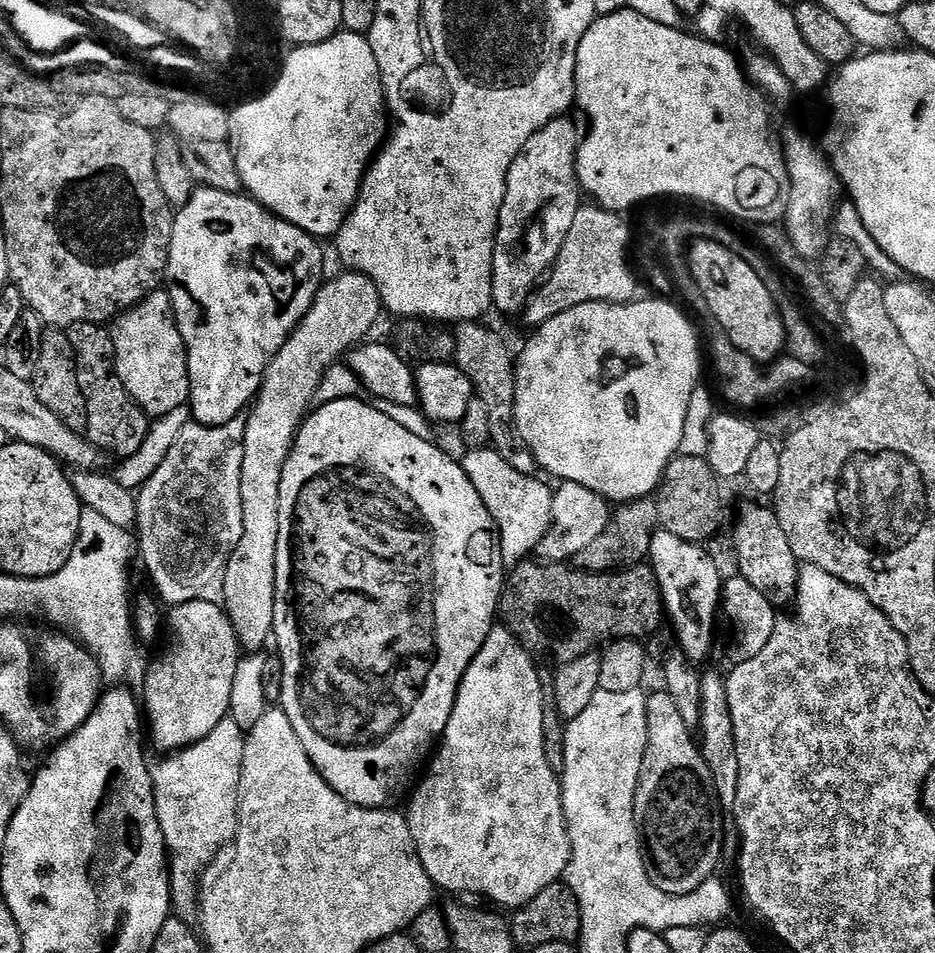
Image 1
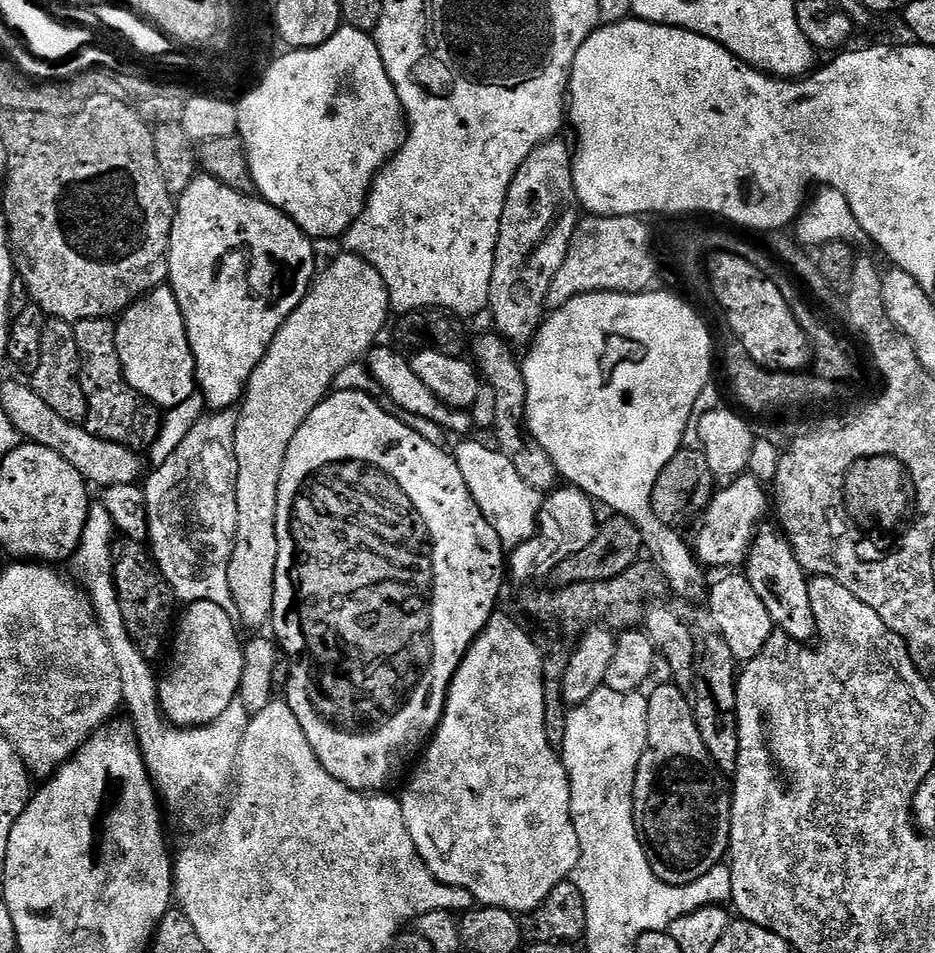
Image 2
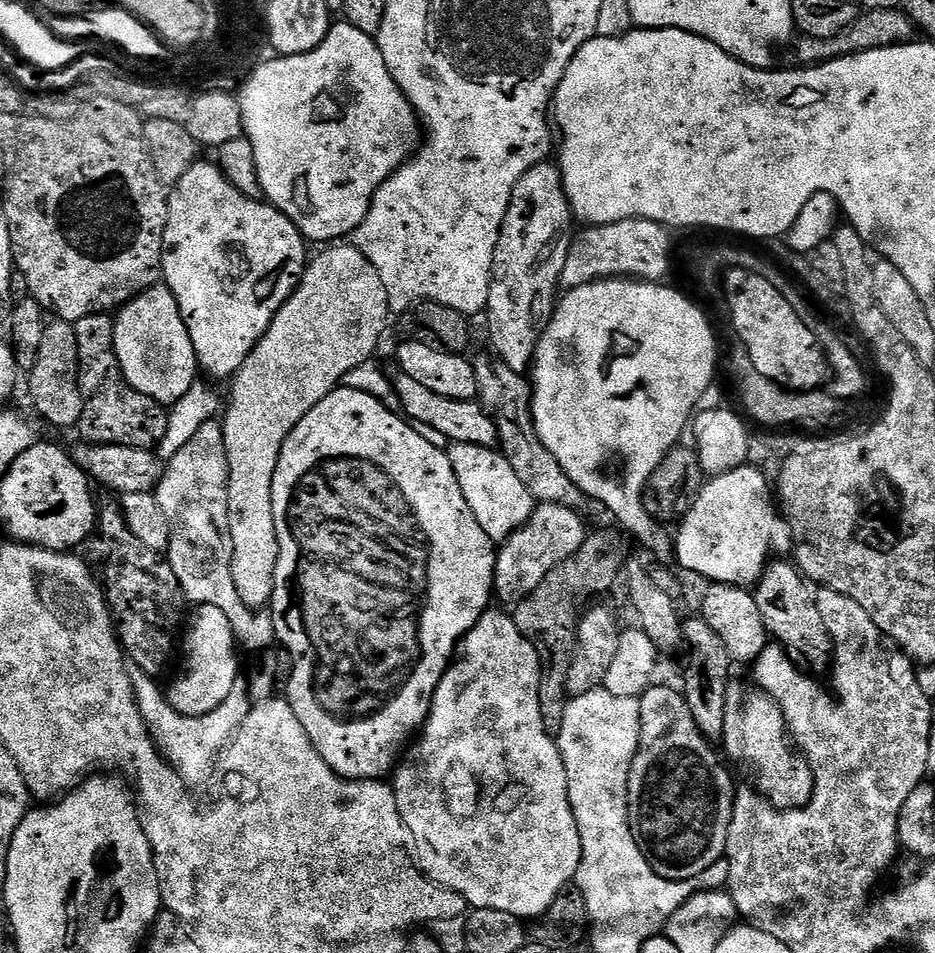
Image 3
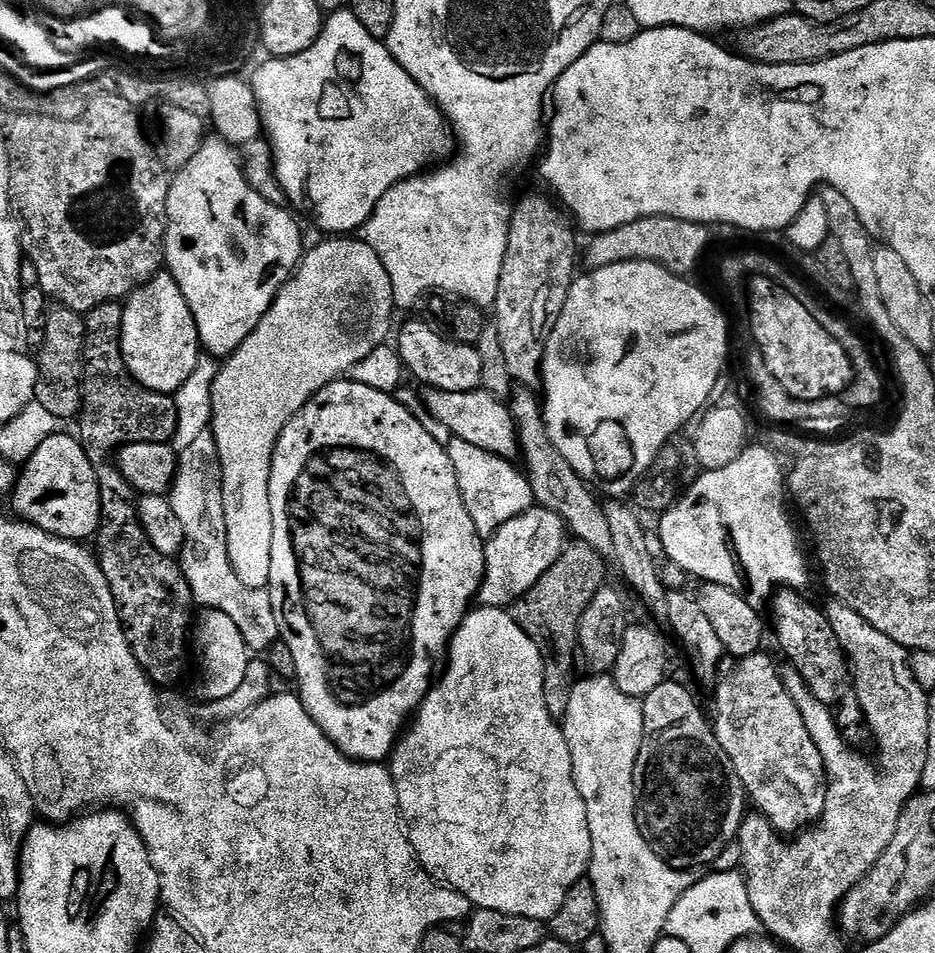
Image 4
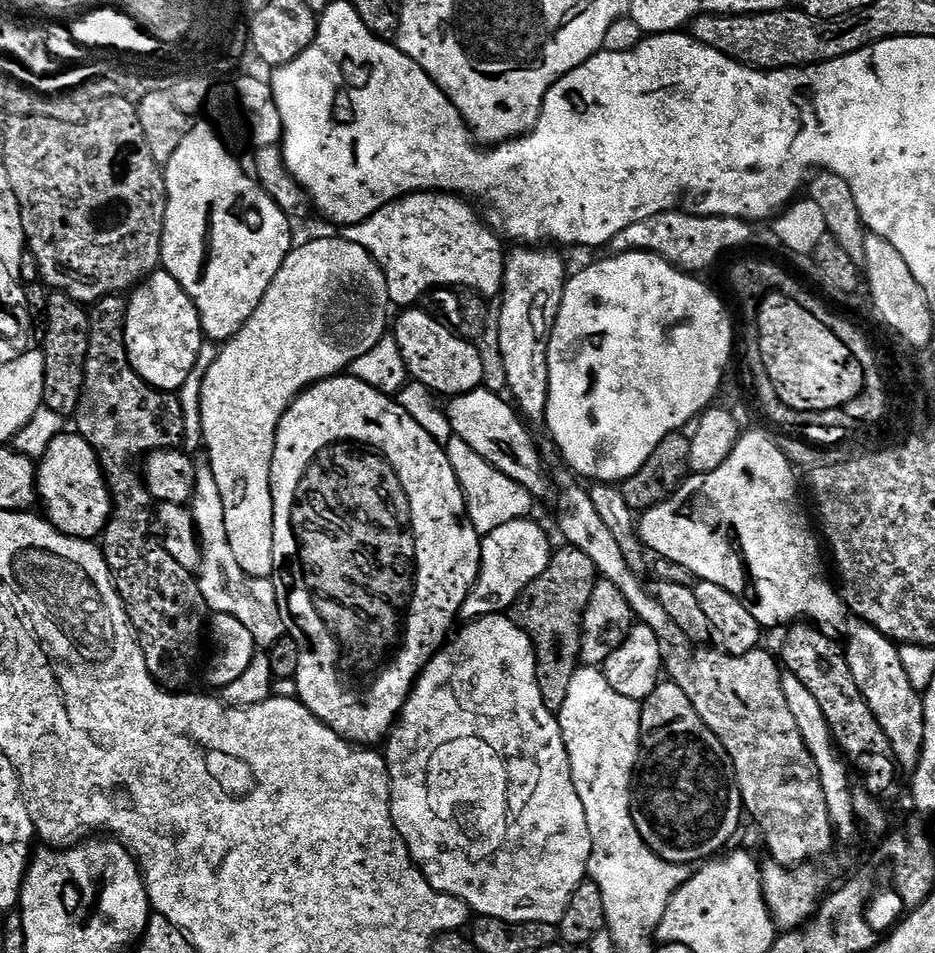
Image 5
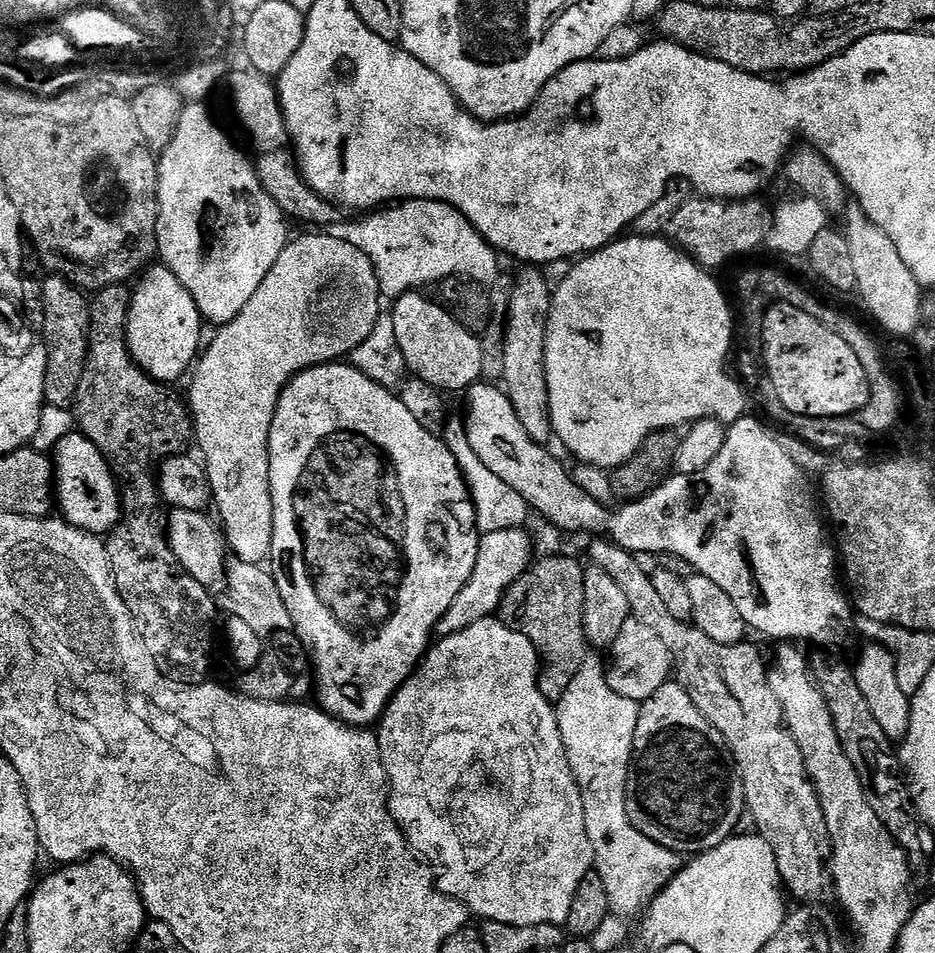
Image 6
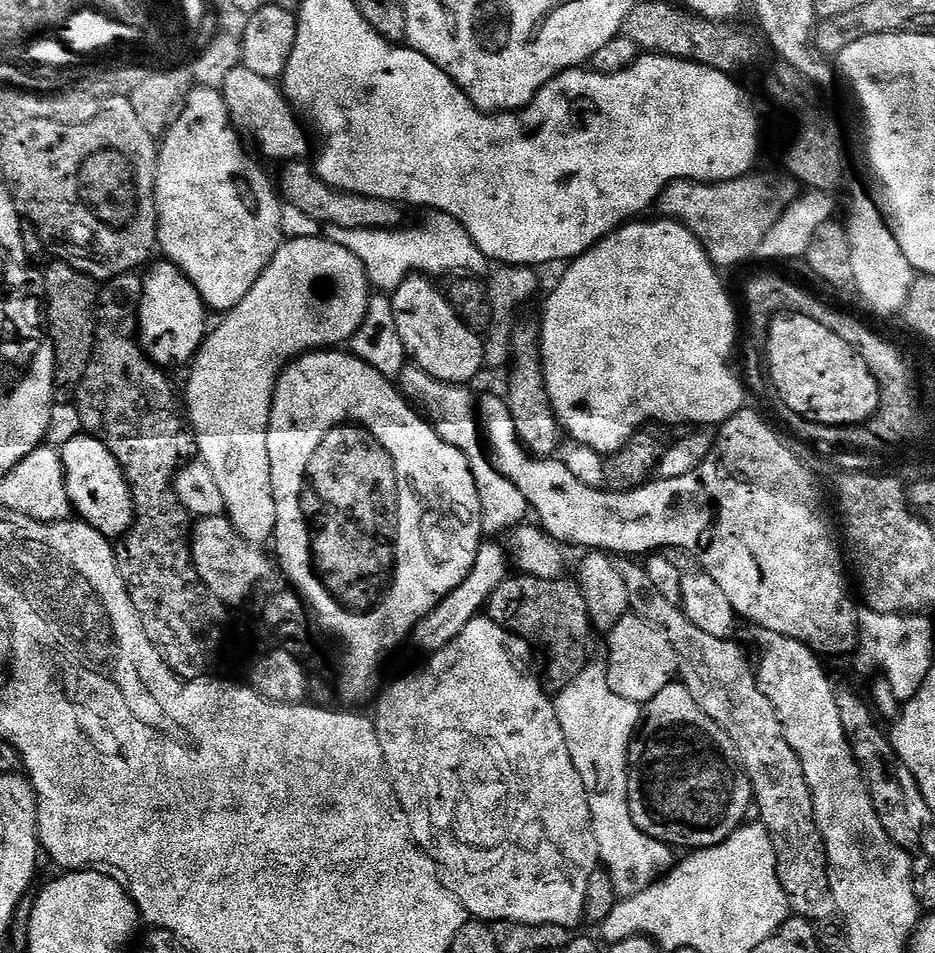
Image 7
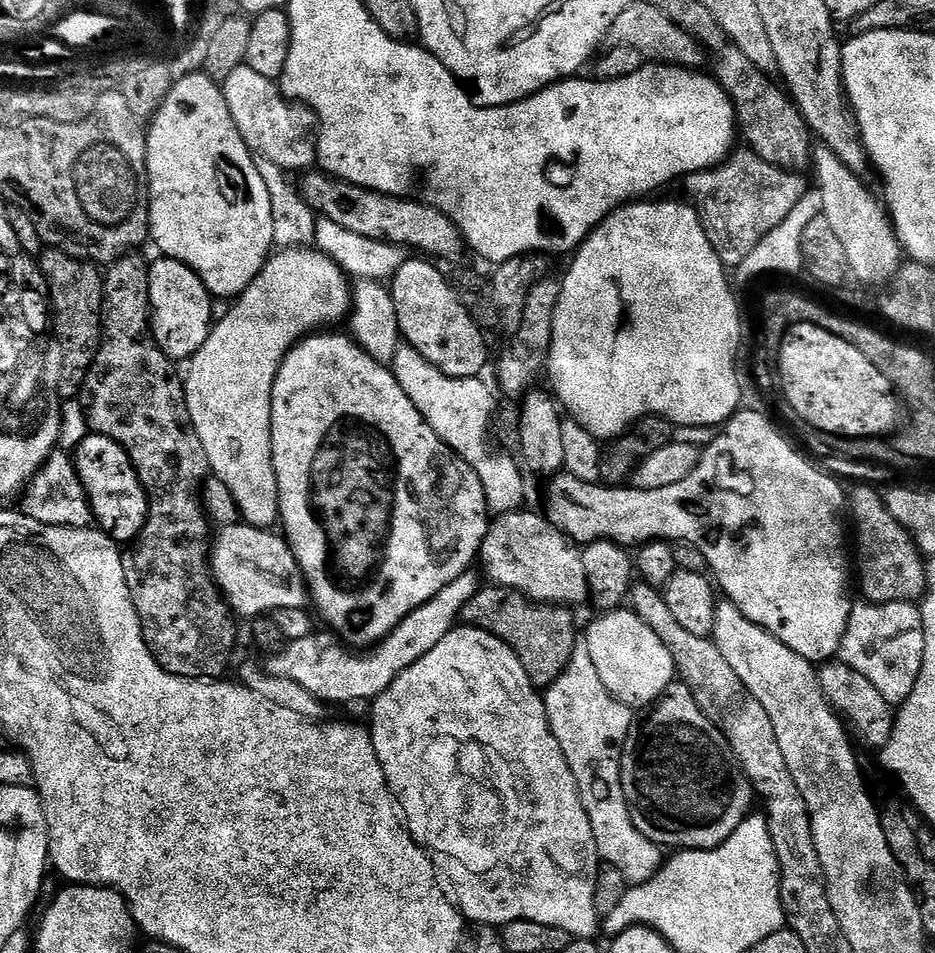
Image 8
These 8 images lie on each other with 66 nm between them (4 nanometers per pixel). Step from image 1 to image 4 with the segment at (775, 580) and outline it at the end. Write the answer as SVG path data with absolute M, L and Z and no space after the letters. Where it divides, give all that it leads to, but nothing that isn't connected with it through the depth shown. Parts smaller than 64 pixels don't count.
M780 590L770 601L772 620L776 623L776 640L784 651L787 663L796 669L796 673L804 680L804 685L831 710L836 724L844 734L844 739L857 742L866 736L864 711L858 702L856 687L850 679L848 657L840 644L838 634L834 634L834 626L830 626L827 615L820 612L796 590Z

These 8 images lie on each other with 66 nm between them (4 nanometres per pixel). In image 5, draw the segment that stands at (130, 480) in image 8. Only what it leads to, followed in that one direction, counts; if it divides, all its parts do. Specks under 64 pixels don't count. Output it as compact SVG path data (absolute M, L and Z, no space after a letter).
M65 430L50 442L50 446L39 457L36 469L36 487L34 489L39 503L44 503L43 515L62 534L73 536L79 540L95 541L104 531L108 519L112 517L112 493L106 479L106 473L100 467L100 459L96 457L96 451L75 431Z

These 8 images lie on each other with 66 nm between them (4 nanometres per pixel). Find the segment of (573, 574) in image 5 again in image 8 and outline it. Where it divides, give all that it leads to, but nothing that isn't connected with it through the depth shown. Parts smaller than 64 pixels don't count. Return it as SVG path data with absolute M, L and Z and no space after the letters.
M484 586L477 590L470 602L466 602L462 620L465 625L497 634L524 632L520 636L520 644L518 643L519 658L530 682L537 689L544 690L564 673L572 655L578 651L578 632L576 636L576 620L572 617L572 612L571 607L531 600L512 588Z

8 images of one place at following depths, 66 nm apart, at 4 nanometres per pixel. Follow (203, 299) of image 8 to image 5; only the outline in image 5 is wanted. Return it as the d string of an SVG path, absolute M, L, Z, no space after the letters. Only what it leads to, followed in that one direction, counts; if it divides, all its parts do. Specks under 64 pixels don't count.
M163 270L148 273L146 279L137 284L134 291L127 297L128 309L124 319L124 345L130 358L130 366L134 366L141 378L152 388L165 394L176 394L180 387L192 376L196 363L200 360L200 351L206 345L206 337L200 329L200 315L194 302L178 286L176 279Z

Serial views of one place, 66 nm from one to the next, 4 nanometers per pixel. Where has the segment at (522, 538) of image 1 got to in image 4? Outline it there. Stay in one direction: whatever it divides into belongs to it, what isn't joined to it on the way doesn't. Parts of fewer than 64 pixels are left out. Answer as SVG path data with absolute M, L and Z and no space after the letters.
M453 439L451 443L454 474L458 478L466 510L470 510L470 518L474 518L474 526L480 536L493 536L503 524L510 522L510 518L518 518L518 514L529 512L533 508L530 482L515 463L503 460L501 456L495 456L486 450L478 450L478 446L470 446L470 442Z

